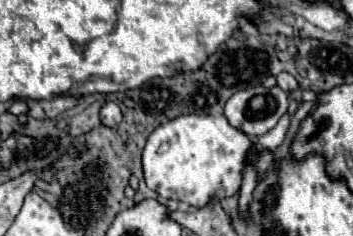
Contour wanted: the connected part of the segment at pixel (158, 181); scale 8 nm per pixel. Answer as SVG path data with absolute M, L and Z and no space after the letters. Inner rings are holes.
M179 116L177 120L157 126L147 138L143 148L143 172L147 186L161 198L175 198L201 208L209 198L223 200L239 190L241 168L249 150L249 136L233 128L225 116Z

